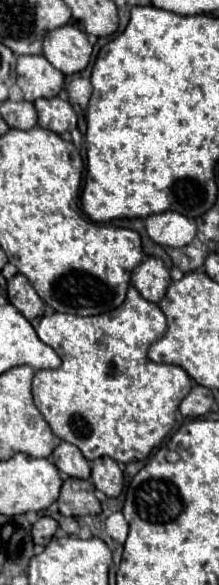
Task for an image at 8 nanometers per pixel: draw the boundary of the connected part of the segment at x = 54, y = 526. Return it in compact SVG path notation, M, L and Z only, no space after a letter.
M42 516L42 518L32 526L32 538L34 538L36 544L46 546L46 544L52 540L52 536L56 534L56 530L58 530L58 522L56 522L54 518L50 518L50 516Z

